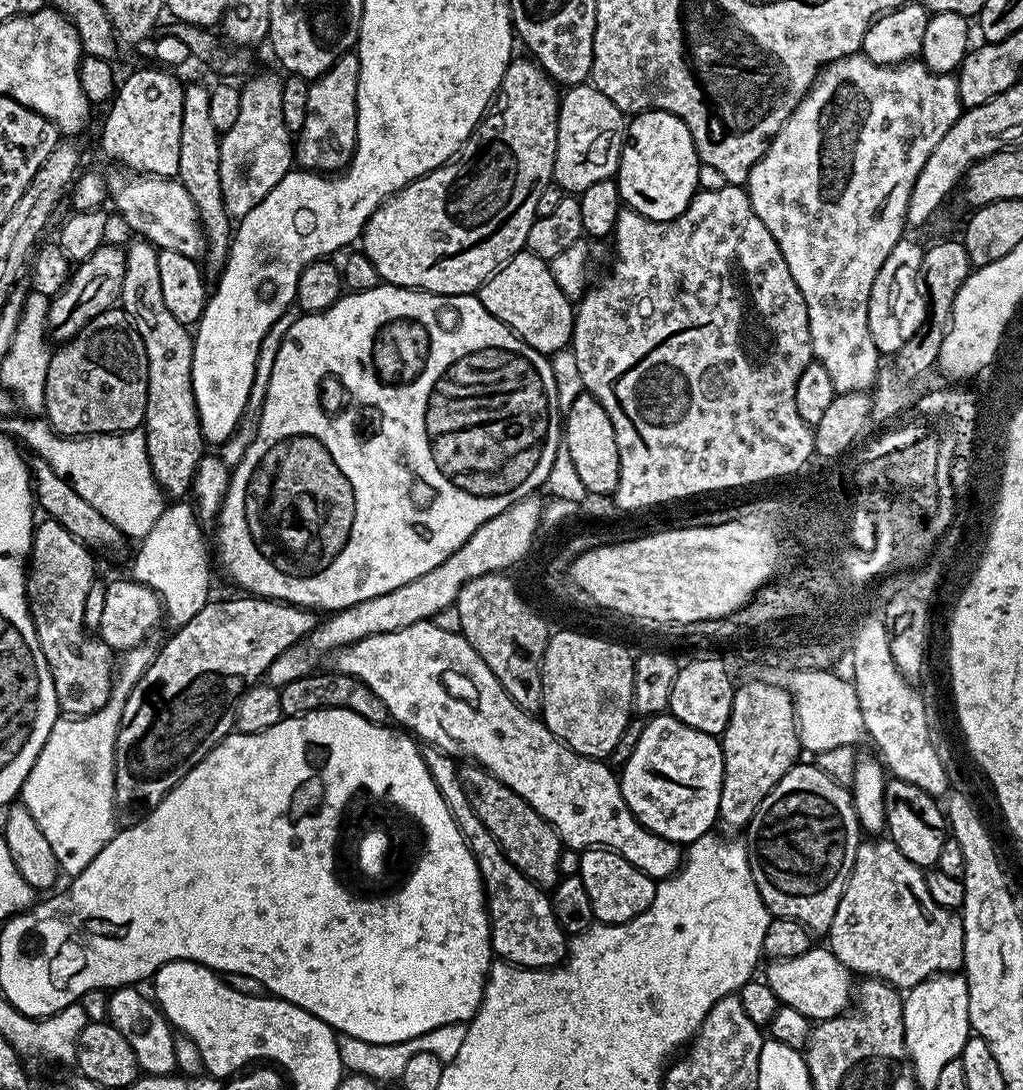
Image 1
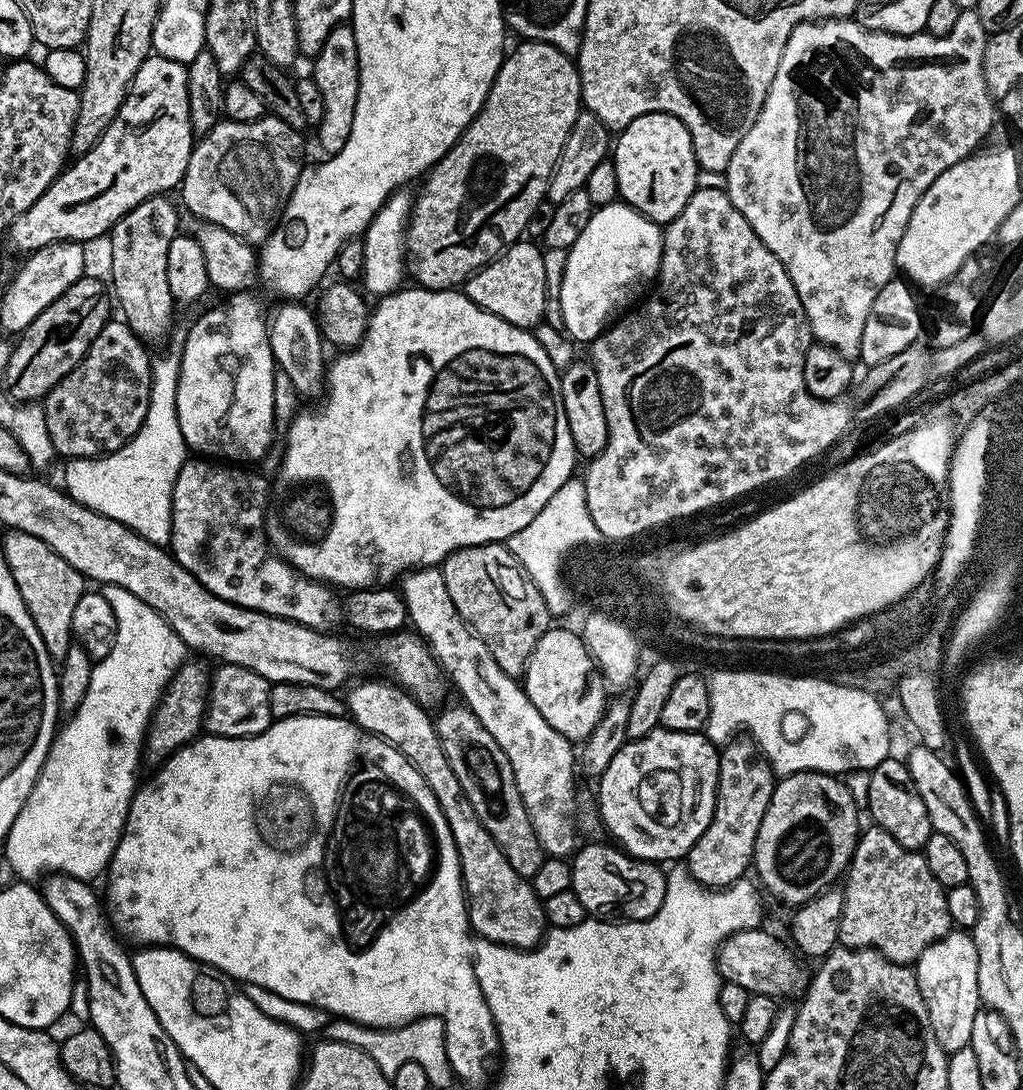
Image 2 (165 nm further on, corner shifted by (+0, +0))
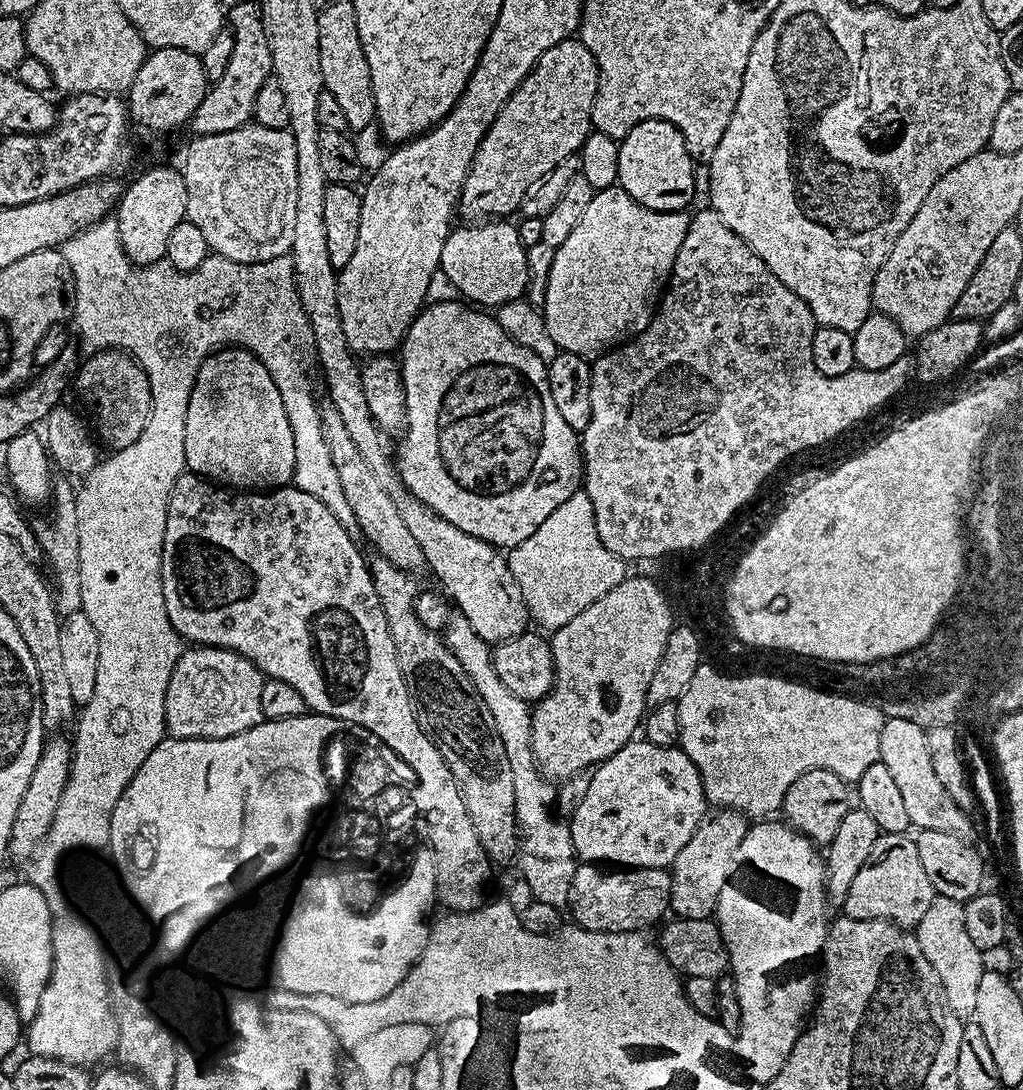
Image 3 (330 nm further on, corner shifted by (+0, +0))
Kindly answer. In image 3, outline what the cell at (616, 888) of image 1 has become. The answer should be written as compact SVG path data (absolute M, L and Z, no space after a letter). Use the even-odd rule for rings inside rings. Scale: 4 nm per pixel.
M584 862L577 867L576 873L574 874L574 882L572 883L572 899L570 901L570 909L576 915L576 920L581 929L589 932L635 932L637 930L647 929L647 924L652 924L660 915L665 911L669 911L672 902L672 873L671 871L663 868L629 868L627 870L608 870L612 872L603 872L603 867L597 866L592 862Z

